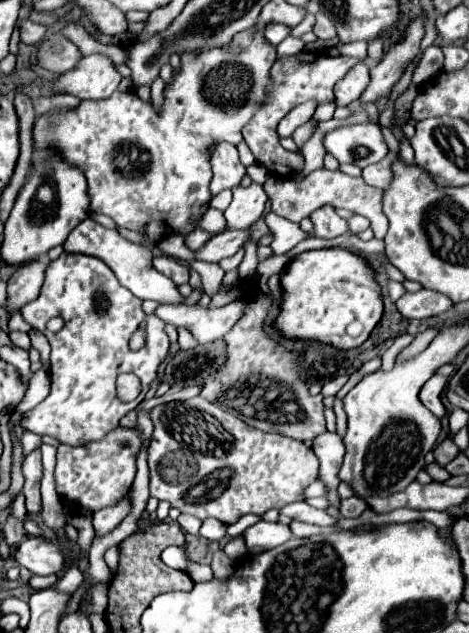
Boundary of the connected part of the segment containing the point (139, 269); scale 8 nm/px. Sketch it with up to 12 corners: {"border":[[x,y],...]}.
{"border":[[91,217],[73,229],[66,252],[103,259],[139,299],[185,301],[151,265],[151,249]]}

